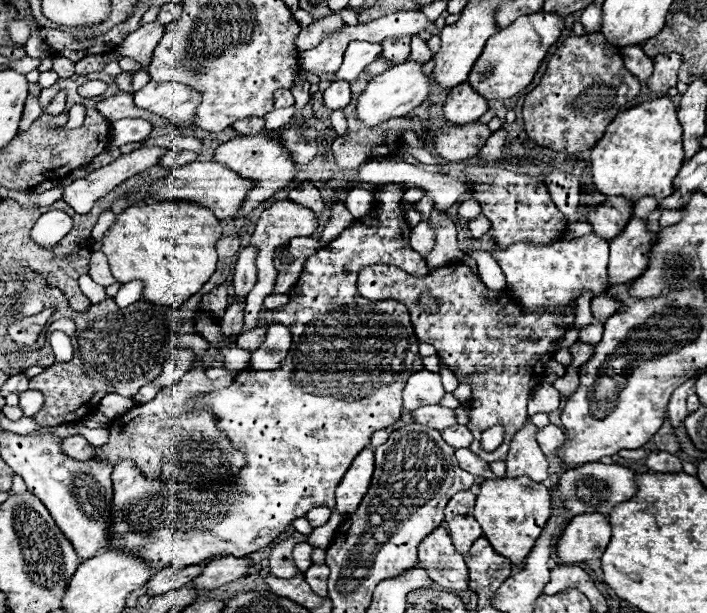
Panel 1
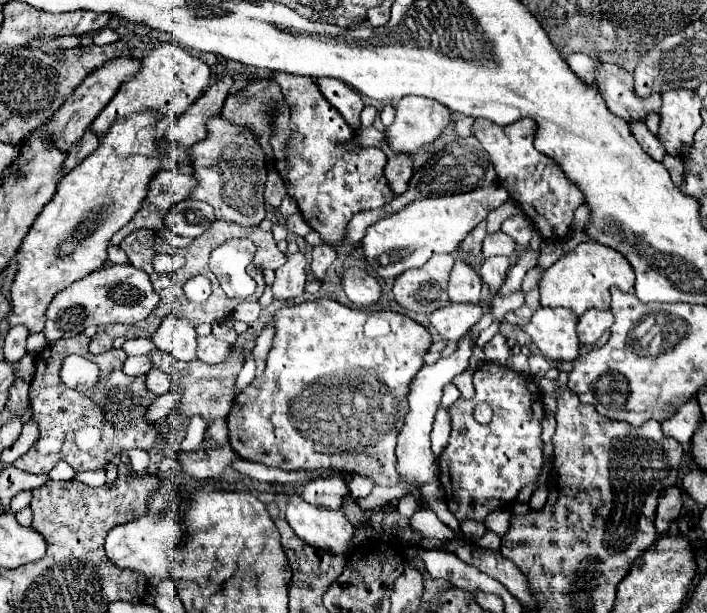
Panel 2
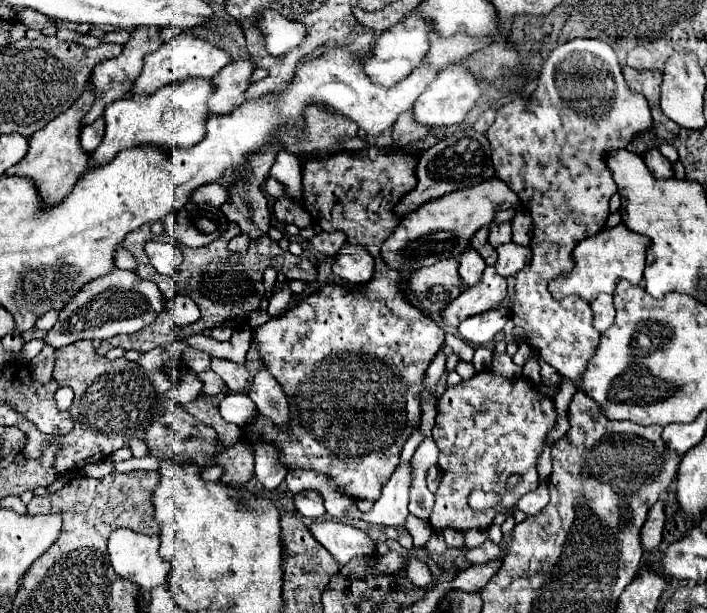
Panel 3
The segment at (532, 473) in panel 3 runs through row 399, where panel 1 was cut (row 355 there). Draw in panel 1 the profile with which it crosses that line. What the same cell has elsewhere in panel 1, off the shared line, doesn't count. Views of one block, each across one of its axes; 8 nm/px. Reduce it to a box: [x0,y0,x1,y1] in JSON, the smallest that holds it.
[358,264,574,462]

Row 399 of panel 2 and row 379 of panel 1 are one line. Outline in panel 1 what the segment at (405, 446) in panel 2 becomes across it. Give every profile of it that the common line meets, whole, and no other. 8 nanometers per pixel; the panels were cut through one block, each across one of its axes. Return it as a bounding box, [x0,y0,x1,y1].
[402,370,446,412]

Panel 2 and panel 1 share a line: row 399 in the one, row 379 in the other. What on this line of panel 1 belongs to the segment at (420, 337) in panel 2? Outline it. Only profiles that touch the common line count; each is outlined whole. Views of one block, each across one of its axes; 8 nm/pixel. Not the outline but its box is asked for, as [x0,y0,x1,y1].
[108,184,428,570]

